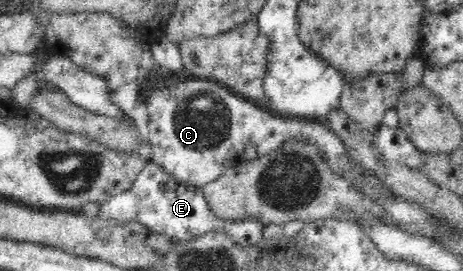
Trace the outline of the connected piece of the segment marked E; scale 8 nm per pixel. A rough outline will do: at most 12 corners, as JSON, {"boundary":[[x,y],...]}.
{"boundary":[[149,161],[133,186],[101,206],[113,224],[137,221],[187,242],[222,230],[263,243],[267,224],[223,220],[202,187]]}

